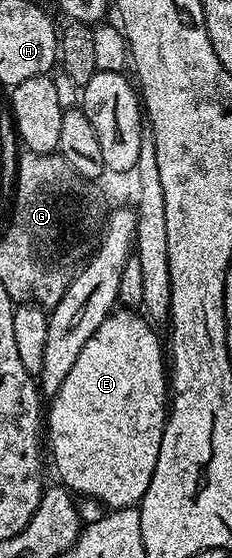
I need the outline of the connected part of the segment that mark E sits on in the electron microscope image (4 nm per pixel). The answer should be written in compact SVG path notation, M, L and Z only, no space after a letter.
M112 311L105 323L93 331L93 339L81 347L77 363L65 375L65 383L61 383L57 395L50 400L45 415L49 457L55 460L58 480L72 494L92 497L107 505L103 507L108 510L138 506L149 487L149 479L153 479L153 467L157 467L157 455L161 451L169 408L169 369L165 364L164 342L162 345L151 329L154 329L152 322L138 312Z

